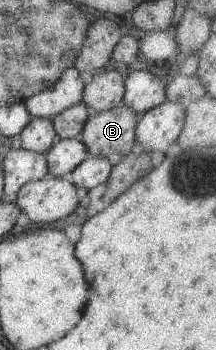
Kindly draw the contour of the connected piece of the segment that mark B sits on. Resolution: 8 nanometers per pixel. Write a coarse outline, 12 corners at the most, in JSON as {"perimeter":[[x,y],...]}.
{"perimeter":[[119,102],[90,112],[78,138],[89,156],[127,156],[140,114]]}

